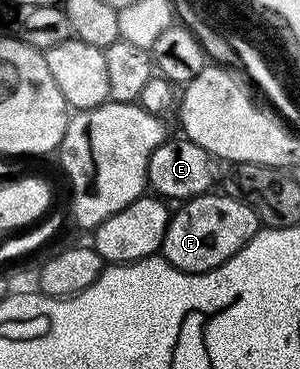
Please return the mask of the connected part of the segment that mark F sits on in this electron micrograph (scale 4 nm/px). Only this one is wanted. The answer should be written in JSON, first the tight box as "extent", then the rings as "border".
{"extent":[160,194,260,272],"border":[[[207,194],[204,196],[194,196],[181,205],[179,212],[175,211],[170,217],[166,233],[162,239],[160,255],[173,268],[180,272],[207,272],[232,258],[247,244],[251,238],[260,231],[260,221],[258,215],[250,209],[245,200],[234,196],[214,196]]]}

